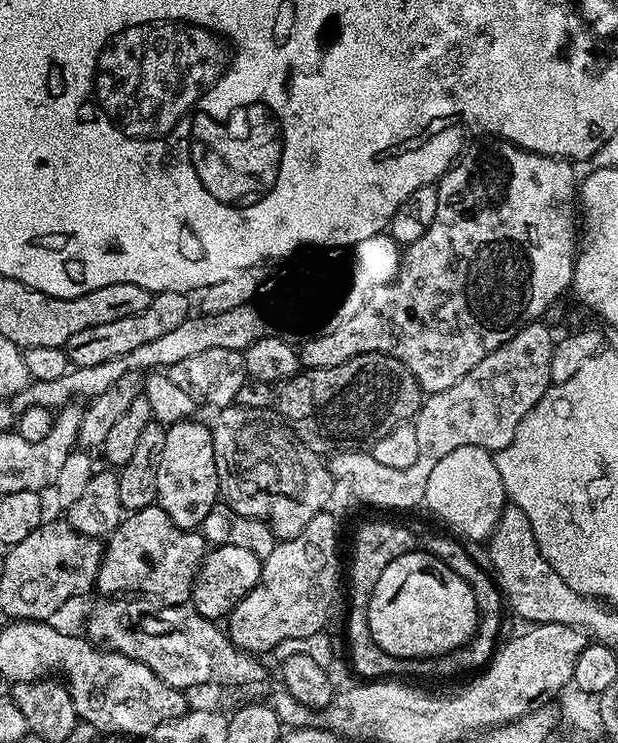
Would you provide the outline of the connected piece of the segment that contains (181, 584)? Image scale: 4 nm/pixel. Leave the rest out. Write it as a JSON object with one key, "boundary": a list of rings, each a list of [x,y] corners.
{"boundary":[[[153,506],[125,515],[120,527],[107,537],[98,566],[104,570],[104,584],[108,584],[108,580],[116,580],[116,584],[108,584],[108,588],[123,588],[126,594],[141,592],[144,596],[157,596],[160,602],[176,602],[181,599],[179,596],[189,595],[205,556],[206,541],[199,531],[177,528],[160,507]]]}

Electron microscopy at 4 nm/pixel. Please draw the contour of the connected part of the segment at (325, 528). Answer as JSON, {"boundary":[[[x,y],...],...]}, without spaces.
{"boundary":[[[331,511],[318,513],[310,520],[302,534],[279,541],[276,549],[263,557],[261,578],[257,585],[231,612],[226,620],[226,631],[229,638],[239,648],[253,654],[265,654],[278,649],[279,643],[290,638],[304,638],[321,633],[326,627],[325,620],[330,612],[338,588],[340,556],[338,554],[338,522]]]}

